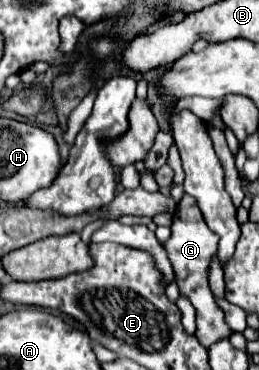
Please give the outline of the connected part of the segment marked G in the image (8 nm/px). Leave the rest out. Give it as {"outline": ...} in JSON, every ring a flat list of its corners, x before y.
{"outline":[[183,195,183,199,179,201,179,207,177,207,177,213,173,217,170,229,171,236,163,243,163,247,171,265,173,265,179,291,189,297,189,301,193,303,193,307,197,311,195,337,199,339,199,343,203,347,209,347,211,343,231,335,231,329,223,319,223,311,217,307,217,303,213,299,213,293,209,289,209,283,207,283,207,269,209,269,209,263,211,263,211,255,217,253,219,237,207,227,207,223,203,221,203,215,201,215,201,211,195,205,195,199,191,195]]}

